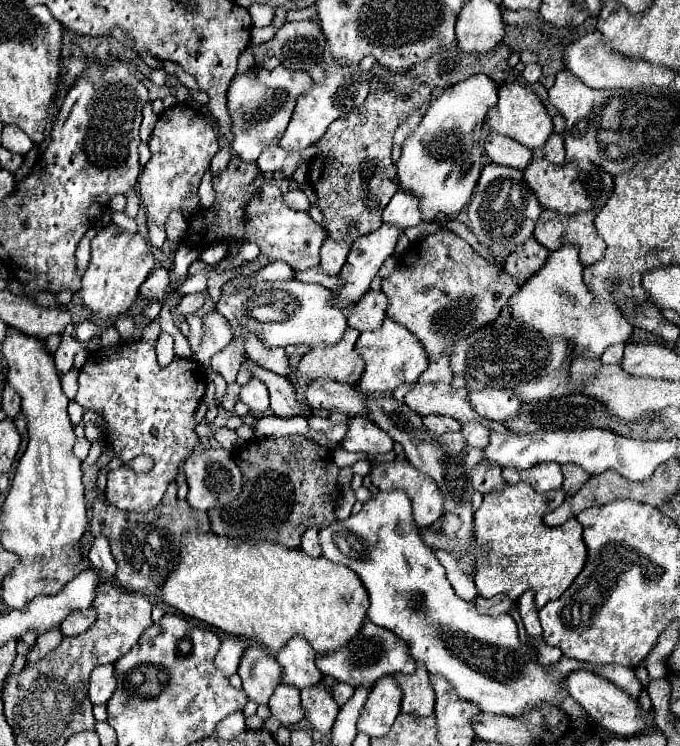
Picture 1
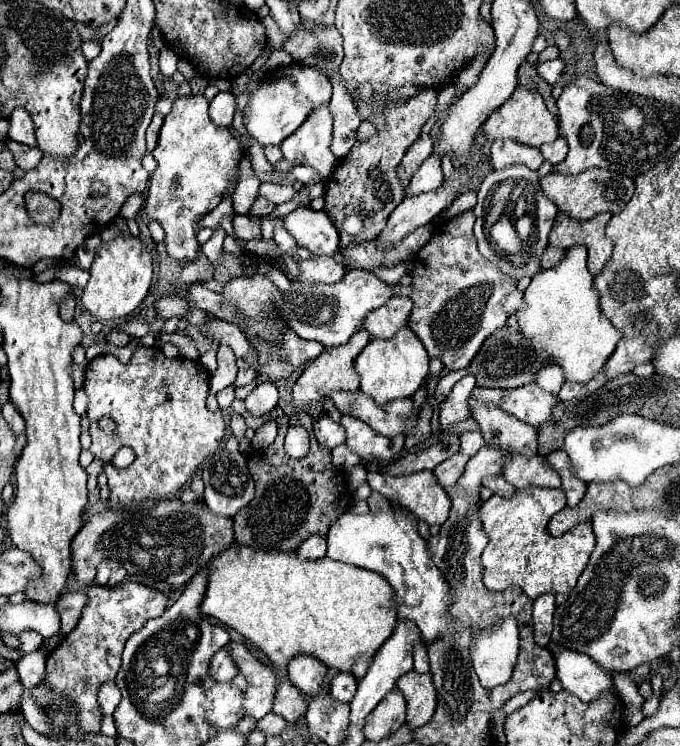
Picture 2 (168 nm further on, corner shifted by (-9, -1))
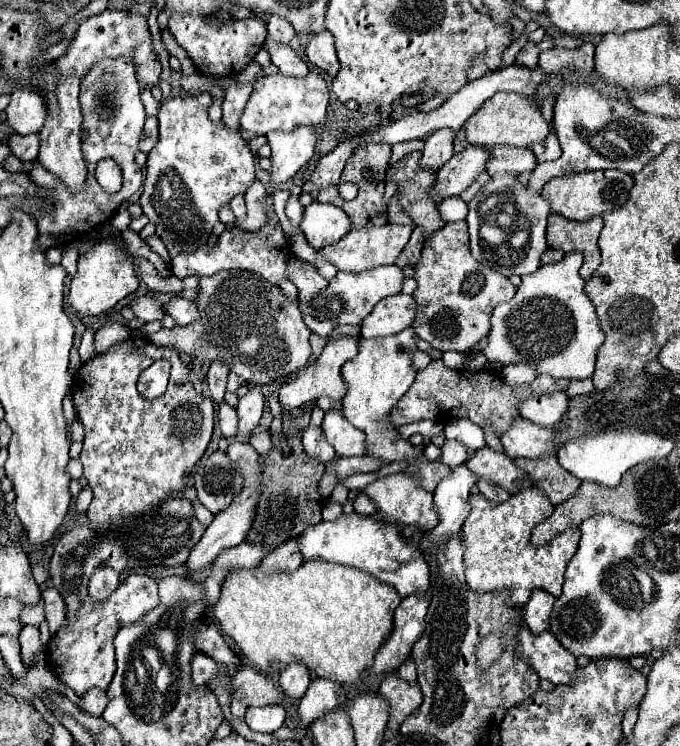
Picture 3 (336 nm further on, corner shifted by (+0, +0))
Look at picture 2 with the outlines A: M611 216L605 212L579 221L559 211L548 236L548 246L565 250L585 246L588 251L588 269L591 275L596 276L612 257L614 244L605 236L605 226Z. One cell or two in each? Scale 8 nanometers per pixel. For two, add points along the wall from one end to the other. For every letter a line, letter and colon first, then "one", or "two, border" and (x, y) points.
A: one

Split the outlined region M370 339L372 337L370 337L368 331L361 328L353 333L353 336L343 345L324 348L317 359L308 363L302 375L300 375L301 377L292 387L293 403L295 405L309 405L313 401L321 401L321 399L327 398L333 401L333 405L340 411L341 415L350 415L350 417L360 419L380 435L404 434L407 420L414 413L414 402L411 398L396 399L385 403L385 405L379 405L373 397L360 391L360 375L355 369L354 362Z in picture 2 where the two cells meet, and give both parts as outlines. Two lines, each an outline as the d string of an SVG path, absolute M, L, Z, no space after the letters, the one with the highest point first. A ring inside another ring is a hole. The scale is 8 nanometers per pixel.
M361 328L356 333L353 333L353 336L343 345L324 348L324 351L317 359L308 363L302 375L300 375L301 377L297 379L297 382L292 387L293 403L295 405L309 405L313 401L326 399L327 394L333 391L354 392L360 390L360 375L355 369L354 362L357 355L365 349L370 339L372 337L370 337L368 331Z
M342 390L333 391L328 393L326 398L333 401L333 405L340 411L341 415L350 415L350 417L360 419L380 435L395 436L404 434L407 420L410 419L410 416L414 413L414 402L411 398L396 399L385 403L385 405L379 405L373 397L370 397L360 390L354 392Z

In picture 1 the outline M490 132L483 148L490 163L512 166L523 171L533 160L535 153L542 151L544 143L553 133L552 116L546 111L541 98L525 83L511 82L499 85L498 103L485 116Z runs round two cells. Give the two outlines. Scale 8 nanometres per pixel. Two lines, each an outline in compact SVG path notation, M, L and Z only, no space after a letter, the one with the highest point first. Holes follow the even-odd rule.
M511 82L499 85L498 103L488 110L485 121L490 131L501 134L501 136L508 136L535 153L536 148L542 151L544 143L553 133L552 116L546 111L541 98L538 98L525 83Z
M492 131L486 136L483 146L490 163L512 166L521 171L528 167L535 156L535 152L530 151L520 142Z

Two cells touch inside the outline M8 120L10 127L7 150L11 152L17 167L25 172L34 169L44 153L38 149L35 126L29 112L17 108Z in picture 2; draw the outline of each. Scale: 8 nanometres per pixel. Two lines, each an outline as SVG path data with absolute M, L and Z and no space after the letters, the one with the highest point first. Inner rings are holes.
M17 108L8 120L10 124L8 140L17 141L28 147L38 147L35 126L29 112Z
M12 140L7 141L7 150L11 152L16 166L25 172L34 169L44 155L38 147L28 147Z

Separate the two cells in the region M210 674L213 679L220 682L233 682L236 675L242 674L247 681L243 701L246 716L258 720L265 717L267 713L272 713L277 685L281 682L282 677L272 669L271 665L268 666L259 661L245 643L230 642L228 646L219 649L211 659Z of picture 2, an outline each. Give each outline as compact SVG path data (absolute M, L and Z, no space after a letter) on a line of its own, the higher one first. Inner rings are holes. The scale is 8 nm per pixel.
M230 642L228 648L240 674L247 681L243 701L245 714L256 720L262 719L267 713L272 713L277 685L282 677L272 669L271 665L259 661L245 643Z
M228 646L219 649L216 655L213 655L210 674L213 679L220 682L233 682L234 677L240 674L237 664L231 657L231 651Z

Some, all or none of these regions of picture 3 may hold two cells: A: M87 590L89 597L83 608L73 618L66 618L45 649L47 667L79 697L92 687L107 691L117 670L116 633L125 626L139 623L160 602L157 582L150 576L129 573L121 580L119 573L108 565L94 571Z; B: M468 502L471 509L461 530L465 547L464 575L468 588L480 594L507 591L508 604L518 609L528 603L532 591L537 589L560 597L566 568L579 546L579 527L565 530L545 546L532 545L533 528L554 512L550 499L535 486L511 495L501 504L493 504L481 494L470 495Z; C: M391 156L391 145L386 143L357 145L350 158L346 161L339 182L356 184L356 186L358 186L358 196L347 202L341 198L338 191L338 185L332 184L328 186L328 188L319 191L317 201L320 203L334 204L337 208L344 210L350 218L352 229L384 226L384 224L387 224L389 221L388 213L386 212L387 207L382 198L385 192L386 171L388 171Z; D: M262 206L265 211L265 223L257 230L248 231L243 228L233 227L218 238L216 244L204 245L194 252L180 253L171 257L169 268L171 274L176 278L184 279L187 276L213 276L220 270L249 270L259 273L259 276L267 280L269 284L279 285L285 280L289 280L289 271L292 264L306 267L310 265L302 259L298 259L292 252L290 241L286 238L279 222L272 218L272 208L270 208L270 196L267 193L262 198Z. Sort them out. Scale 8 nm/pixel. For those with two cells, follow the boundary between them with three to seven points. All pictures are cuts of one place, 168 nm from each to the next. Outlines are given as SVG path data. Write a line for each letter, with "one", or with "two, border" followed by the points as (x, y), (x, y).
A: two, border (121, 580), (117, 588), (107, 598), (99, 600), (89, 597)
B: one
C: one
D: one

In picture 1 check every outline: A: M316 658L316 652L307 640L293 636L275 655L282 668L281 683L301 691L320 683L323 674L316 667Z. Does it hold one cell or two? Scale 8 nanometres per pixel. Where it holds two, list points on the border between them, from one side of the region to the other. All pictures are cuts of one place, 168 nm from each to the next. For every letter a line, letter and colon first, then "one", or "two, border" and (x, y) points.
A: one

